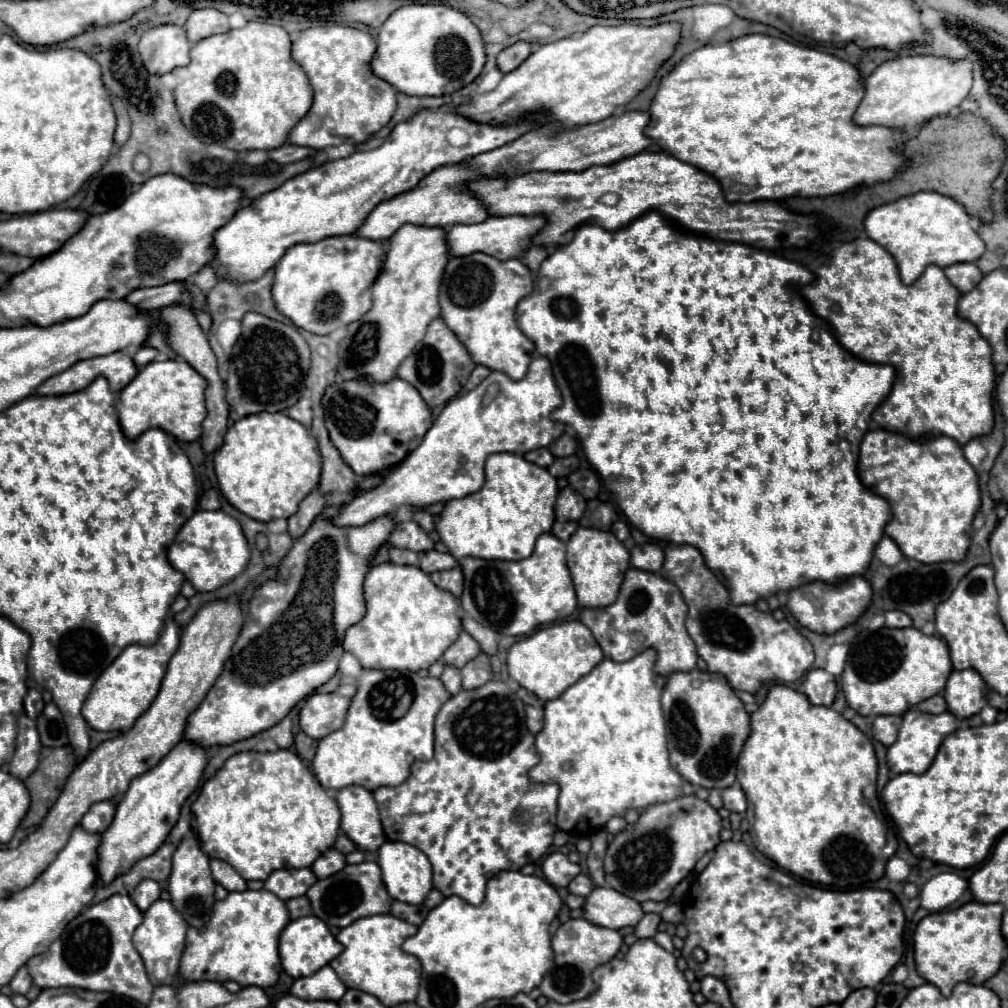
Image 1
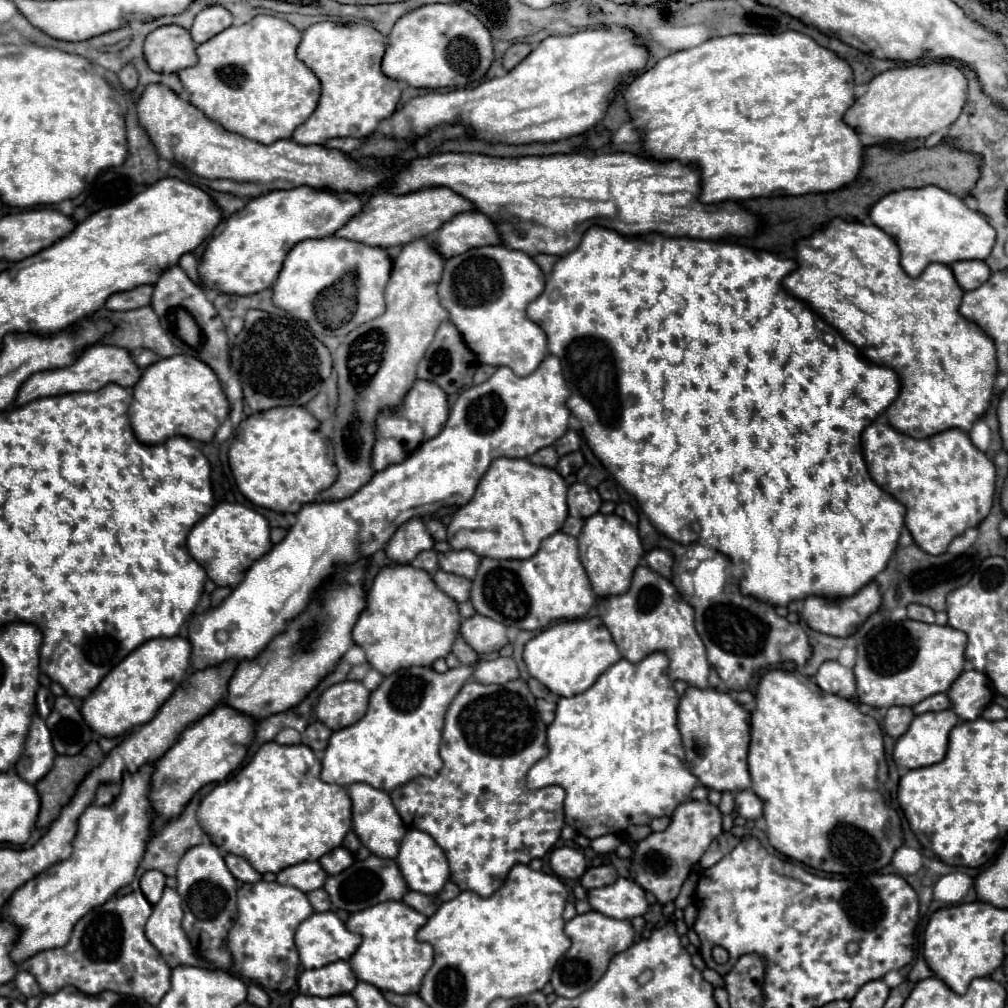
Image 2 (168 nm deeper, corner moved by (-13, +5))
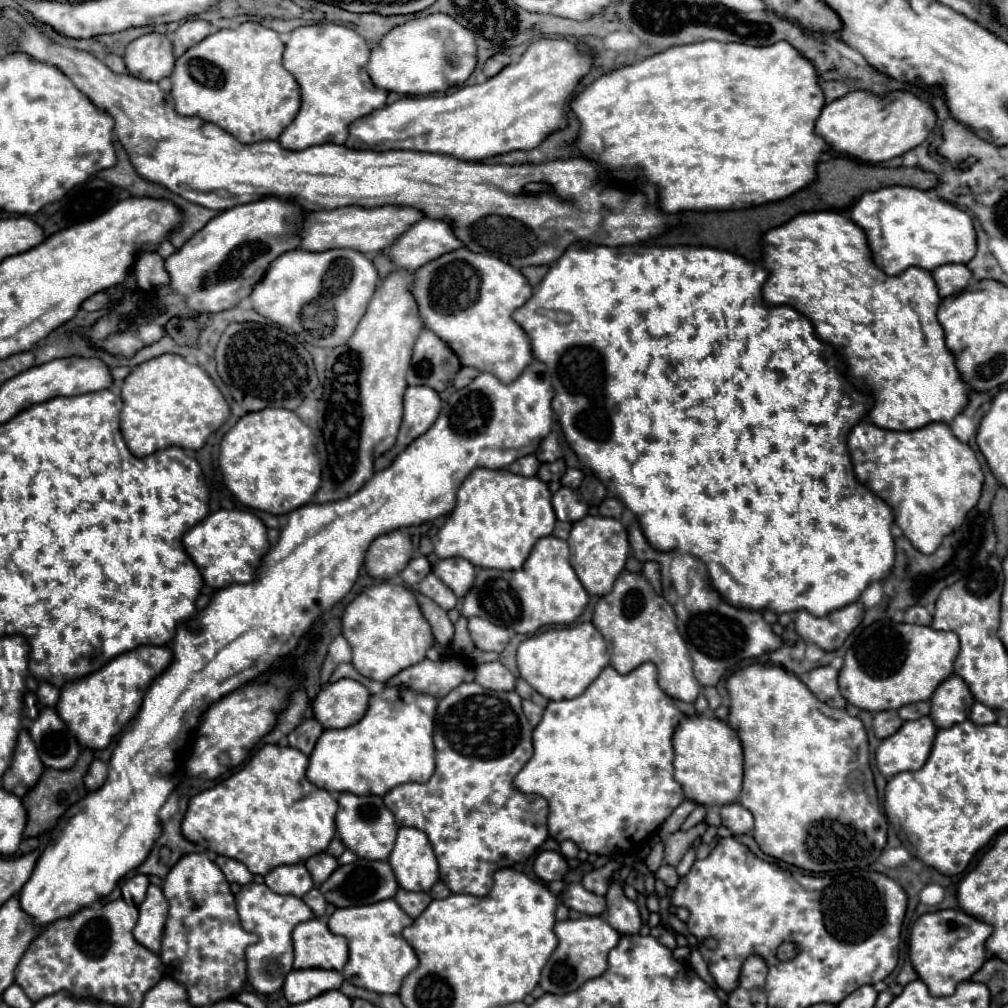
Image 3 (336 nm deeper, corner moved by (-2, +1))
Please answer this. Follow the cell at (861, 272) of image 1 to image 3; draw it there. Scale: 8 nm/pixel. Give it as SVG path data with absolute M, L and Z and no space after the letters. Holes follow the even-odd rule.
M817 211L817 213L801 213L797 215L795 219L791 219L789 223L781 225L779 229L771 229L765 233L763 237L763 253L765 253L765 269L769 271L769 277L763 285L763 301L767 301L767 305L789 305L793 307L795 311L803 313L813 325L819 327L819 337L827 343L831 343L833 347L837 349L847 349L847 354L855 357L855 362L847 363L847 377L851 377L851 381L855 381L855 385L859 385L859 389L871 393L873 397L873 407L869 411L869 419L881 427L881 429L889 429L889 431L915 431L915 429L921 429L929 423L951 423L959 413L963 413L963 409L967 407L969 403L969 393L971 393L971 387L969 383L963 381L957 365L955 365L955 355L947 349L945 345L945 331L943 327L939 325L937 321L937 309L939 309L939 303L941 303L941 297L937 293L937 285L931 277L929 271L921 269L921 267L909 267L907 271L903 271L903 275L897 275L897 277L889 277L885 275L877 263L873 261L873 255L871 255L871 249L869 249L869 243L867 243L867 235L863 233L863 229L859 225L855 225L849 217L837 213L837 211Z

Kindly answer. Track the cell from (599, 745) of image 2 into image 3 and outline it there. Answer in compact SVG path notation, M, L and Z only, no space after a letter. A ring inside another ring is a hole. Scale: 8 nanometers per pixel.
M643 663L643 665L639 665L637 669L633 669L627 675L621 675L611 665L607 665L601 671L601 675L587 687L587 691L583 695L579 695L575 699L549 701L541 723L533 731L535 753L527 761L527 765L517 773L513 785L521 793L537 793L537 795L541 795L541 797L545 797L549 801L549 835L555 841L571 839L579 849L583 849L587 853L607 855L611 851L617 851L621 855L635 855L649 843L651 833L655 833L659 829L659 825L671 815L671 811L685 799L681 785L673 777L673 745L671 745L671 737L673 737L673 731L675 731L675 725L679 723L679 719L681 719L681 711L675 709L671 697L667 697L657 685L657 667L653 663Z

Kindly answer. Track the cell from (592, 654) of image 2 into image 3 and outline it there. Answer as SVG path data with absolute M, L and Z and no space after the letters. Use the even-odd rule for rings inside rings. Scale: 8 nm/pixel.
M593 623L547 629L525 639L517 649L517 667L521 679L551 701L579 697L607 665L609 651L603 635L593 627Z

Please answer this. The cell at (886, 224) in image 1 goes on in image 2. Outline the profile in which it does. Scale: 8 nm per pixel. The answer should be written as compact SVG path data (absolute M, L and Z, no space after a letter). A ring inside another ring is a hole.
M934 185L884 195L870 209L870 219L896 241L900 265L910 277L918 277L930 263L952 265L964 259L986 259L996 241L996 231L982 213L968 209L960 197Z

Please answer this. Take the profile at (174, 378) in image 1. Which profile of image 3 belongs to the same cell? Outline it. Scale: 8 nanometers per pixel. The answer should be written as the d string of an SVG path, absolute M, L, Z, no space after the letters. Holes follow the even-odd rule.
M161 355L137 365L123 381L121 398L121 435L135 457L145 457L171 445L201 449L207 437L217 431L231 413L213 379L181 355Z

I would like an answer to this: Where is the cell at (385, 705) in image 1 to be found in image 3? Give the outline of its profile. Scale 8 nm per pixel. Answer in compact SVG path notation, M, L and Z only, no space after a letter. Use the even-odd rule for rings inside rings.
M385 685L377 695L369 697L369 707L363 719L345 729L325 729L319 737L307 767L307 779L327 791L349 791L359 795L385 795L401 783L425 783L435 771L433 749L433 721L435 721L437 697L413 691L405 685Z

